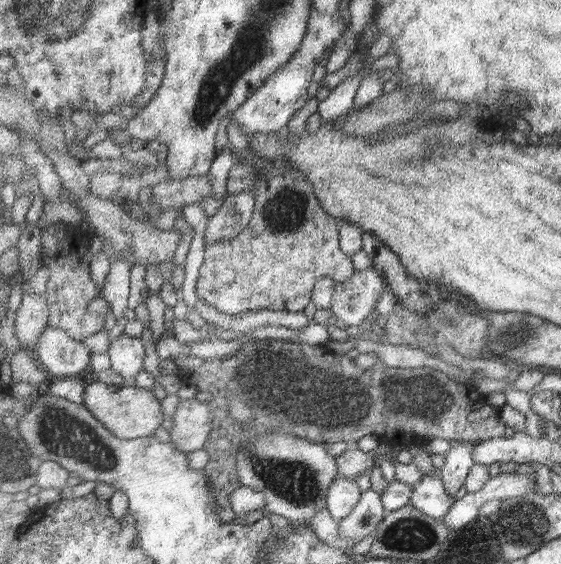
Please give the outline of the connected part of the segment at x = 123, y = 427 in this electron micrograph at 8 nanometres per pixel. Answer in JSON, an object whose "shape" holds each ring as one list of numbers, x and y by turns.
{"shape":[[100,381,88,384,84,389,83,404,114,433,114,436,124,440,154,436,156,429,162,427,166,419,162,413,162,403,152,389,139,388,131,382,124,387]]}

